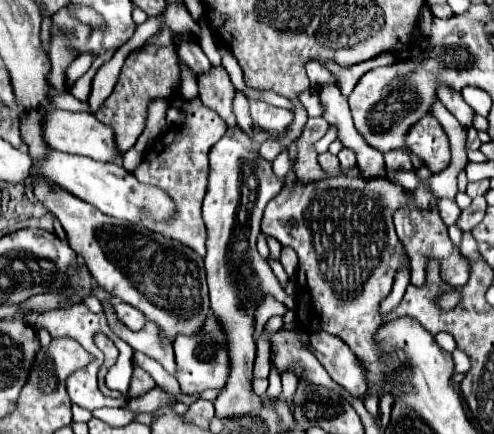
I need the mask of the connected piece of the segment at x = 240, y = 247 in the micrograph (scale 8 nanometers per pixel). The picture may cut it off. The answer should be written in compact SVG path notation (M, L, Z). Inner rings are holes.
M226 130L226 134L210 150L210 178L204 198L204 222L208 228L206 242L206 276L210 288L210 304L216 318L228 334L228 358L230 374L228 382L218 394L214 406L218 418L244 416L260 408L260 398L252 390L252 366L256 358L254 342L254 310L260 298L274 296L290 300L290 308L296 308L294 296L288 296L276 280L268 262L256 250L256 236L260 234L262 212L266 204L282 190L282 180L274 174L272 162L258 154L258 146L244 130Z

